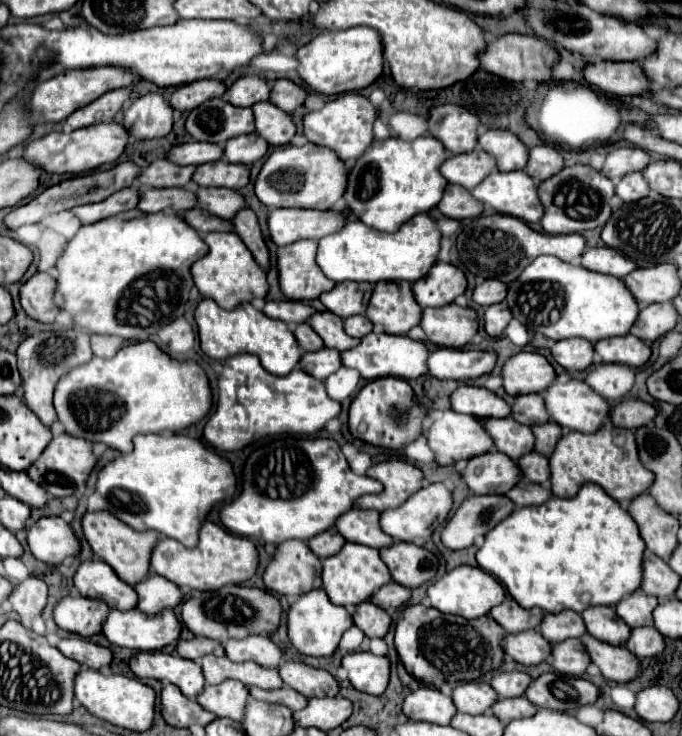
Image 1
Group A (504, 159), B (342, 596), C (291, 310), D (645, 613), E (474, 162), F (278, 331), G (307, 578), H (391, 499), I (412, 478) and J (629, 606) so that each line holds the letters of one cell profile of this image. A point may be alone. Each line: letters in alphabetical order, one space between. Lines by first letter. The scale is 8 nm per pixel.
A
B
C
D J
E
F
G
H I

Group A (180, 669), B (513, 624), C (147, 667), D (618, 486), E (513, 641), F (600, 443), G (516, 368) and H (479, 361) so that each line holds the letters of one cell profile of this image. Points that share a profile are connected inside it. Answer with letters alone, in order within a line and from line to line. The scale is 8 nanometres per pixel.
A C
B
D F
E
G
H

